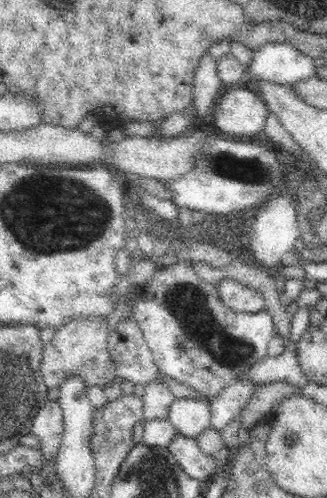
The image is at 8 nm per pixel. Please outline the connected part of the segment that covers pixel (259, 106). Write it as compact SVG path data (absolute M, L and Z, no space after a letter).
M245 83L236 87L233 90L227 90L228 93L222 96L219 107L215 109L215 126L217 130L231 134L231 136L251 136L259 134L265 128L265 122L270 112L265 102L261 100L256 94L245 88Z

